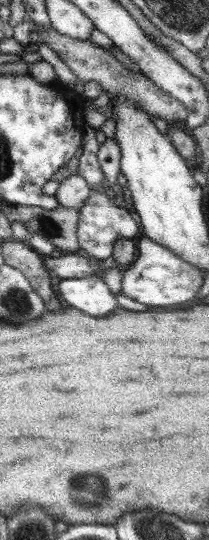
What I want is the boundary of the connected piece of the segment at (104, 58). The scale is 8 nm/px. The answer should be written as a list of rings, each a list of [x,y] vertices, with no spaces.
[[[38,26],[38,31],[41,42],[58,54],[58,57],[74,72],[80,82],[96,81],[96,83],[100,83],[104,92],[118,96],[120,94],[127,95],[128,99],[135,102],[141,110],[151,115],[157,115],[160,119],[165,119],[173,125],[184,125],[189,112],[186,106],[180,100],[174,99],[174,96],[159,89],[141,73],[123,66],[109,50],[90,42],[90,40],[78,40],[62,35],[53,28],[41,29]]]

